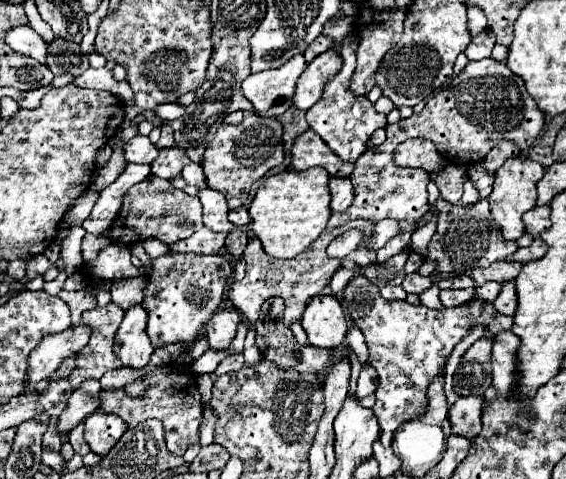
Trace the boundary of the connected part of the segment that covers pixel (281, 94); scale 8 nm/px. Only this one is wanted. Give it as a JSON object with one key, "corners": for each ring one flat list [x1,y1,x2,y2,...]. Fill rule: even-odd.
{"corners":[[321,35,321,39,317,39,317,43,311,43,307,47,305,53,289,59,285,65,281,65,279,69,269,69,269,71,261,71,261,73,253,73,245,79,243,83,243,95,253,103,257,115,261,117,277,117,277,115,283,115,291,105,293,105,293,93,295,93,295,85,297,85,297,79,299,75,307,69,307,65,321,53,329,51,335,47,335,41,327,35]]}

